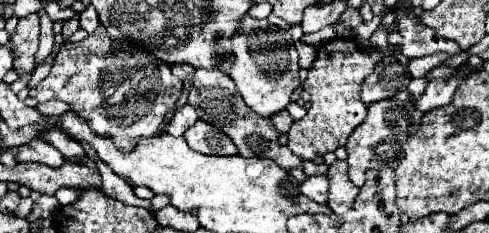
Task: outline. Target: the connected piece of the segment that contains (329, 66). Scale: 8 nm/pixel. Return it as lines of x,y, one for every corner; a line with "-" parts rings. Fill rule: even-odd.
390,27
376,29
370,39
370,43
380,51
376,55
364,53
360,45
346,37
332,39
318,49
316,61
308,69
308,77
302,83
302,89
310,93
310,109
300,121
294,121
288,131
288,149
300,159
314,159
316,155
324,155
346,145
350,133
366,119
368,107
360,99
360,91
364,79
372,73
380,57
392,49
392,45
386,41
386,29

